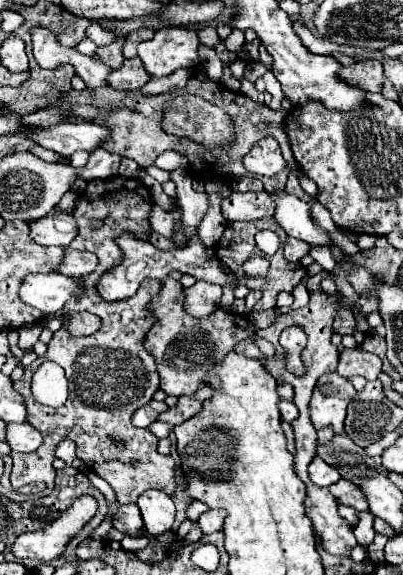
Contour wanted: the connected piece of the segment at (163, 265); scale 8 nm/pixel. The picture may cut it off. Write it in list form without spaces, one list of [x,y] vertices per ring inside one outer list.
[[[132,233],[120,235],[118,237],[118,245],[122,249],[122,259],[124,261],[120,265],[116,265],[114,269],[106,271],[106,275],[102,275],[98,279],[98,285],[96,285],[96,289],[98,289],[100,297],[104,297],[104,301],[128,299],[128,297],[132,297],[136,293],[138,285],[144,279],[164,279],[164,277],[168,277],[170,271],[180,271],[180,273],[196,277],[198,281],[208,281],[208,283],[214,283],[214,285],[220,285],[220,287],[228,287],[230,285],[234,289],[234,297],[238,297],[238,299],[244,299],[248,295],[248,289],[238,283],[236,275],[230,273],[230,269],[226,269],[226,265],[222,265],[214,257],[206,257],[206,247],[202,245],[198,233],[194,233],[194,237],[190,239],[190,243],[184,249],[176,249],[176,251],[156,249],[150,241],[136,239],[136,237],[132,237]]]

